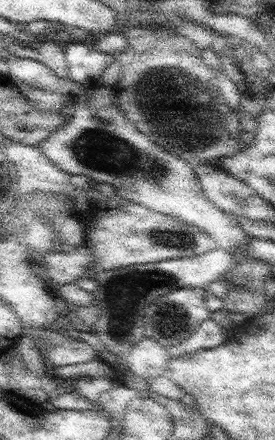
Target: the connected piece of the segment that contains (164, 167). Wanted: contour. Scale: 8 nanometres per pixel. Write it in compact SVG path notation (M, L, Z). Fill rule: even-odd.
M105 84L87 90L85 95L73 99L69 112L69 121L63 127L56 129L51 137L47 137L47 141L38 145L44 156L65 173L70 176L86 175L99 184L108 186L114 193L129 201L196 225L197 228L208 231L218 241L219 247L231 253L236 254L243 246L246 246L251 235L242 228L242 225L239 225L235 215L223 211L206 196L194 168L189 165L185 157L175 157L163 147L155 145L155 141L149 139L146 133L139 131L127 119L112 86Z

